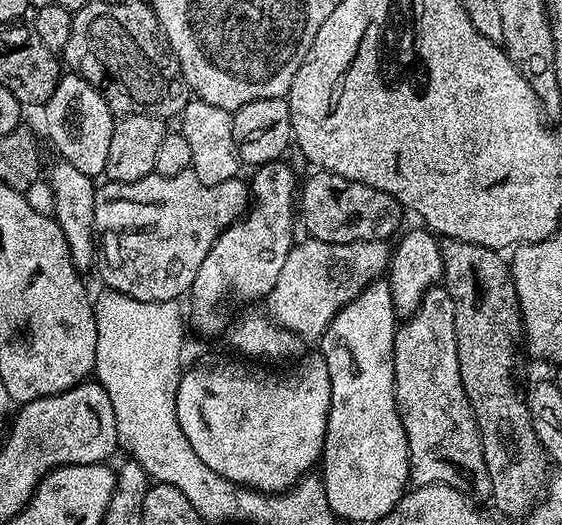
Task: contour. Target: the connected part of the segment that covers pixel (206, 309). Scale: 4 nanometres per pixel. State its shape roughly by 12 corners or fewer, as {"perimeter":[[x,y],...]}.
{"perimeter":[[283,159],[249,177],[246,214],[215,240],[189,313],[222,327],[226,297],[270,295],[297,243]]}

